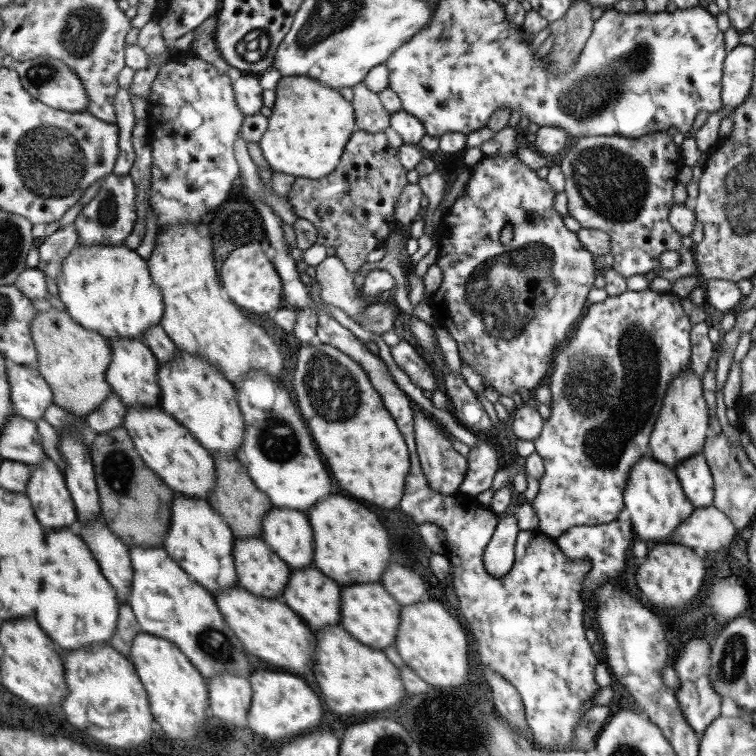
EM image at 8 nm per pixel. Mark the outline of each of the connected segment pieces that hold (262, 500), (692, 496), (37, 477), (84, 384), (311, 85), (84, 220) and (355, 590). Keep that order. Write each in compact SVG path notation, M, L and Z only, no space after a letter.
M231 454L214 455L218 466L217 486L209 496L211 506L222 515L234 531L236 538L255 538L263 535L263 520L274 508L274 502L263 492L250 476L244 464Z
M702 453L681 460L673 472L693 508L712 505L713 479Z
M47 456L43 464L30 466L31 480L27 484L27 496L32 506L37 508L39 522L43 522L45 530L76 529L78 511L74 498L66 481L64 471Z
M54 307L39 312L31 322L31 328L38 350L37 367L51 385L54 403L74 415L85 417L101 407L114 392L107 380L107 371L114 362L111 342L81 326L68 311Z
M309 76L283 77L271 111L269 128L259 143L262 155L270 170L296 177L319 180L335 172L347 143L359 130L354 103L345 100L339 89Z
M112 173L100 183L96 196L83 206L75 219L79 232L79 246L123 246L127 236L134 232L138 221L137 192L131 174L117 175Z
M381 582L367 586L351 584L342 586L342 625L350 631L359 642L383 650L397 642L399 626L402 623L402 603L386 589Z

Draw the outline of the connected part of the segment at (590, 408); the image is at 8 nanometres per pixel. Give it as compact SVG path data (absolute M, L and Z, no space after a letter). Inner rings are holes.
M645 288L641 291L625 290L617 296L608 296L603 302L589 304L588 310L579 320L579 328L571 334L569 341L562 345L562 348L555 354L553 370L547 380L547 385L552 391L553 405L551 406L551 418L545 420L543 432L537 440L537 453L539 453L546 467L545 475L539 481L539 491L537 496L532 500L532 505L539 515L540 528L548 535L558 538L567 530L575 526L595 526L610 523L617 518L617 514L623 510L623 489L625 482L629 478L632 467L639 458L649 458L649 432L652 431L655 416L658 415L662 406L665 390L669 382L679 373L683 373L690 365L691 344L689 341L692 324L689 322L687 315L683 313L681 298L671 292L659 293Z

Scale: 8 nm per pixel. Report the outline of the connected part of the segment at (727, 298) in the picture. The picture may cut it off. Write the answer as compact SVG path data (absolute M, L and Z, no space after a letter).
M704 280L705 300L713 308L724 312L735 312L743 296L737 283L731 280Z

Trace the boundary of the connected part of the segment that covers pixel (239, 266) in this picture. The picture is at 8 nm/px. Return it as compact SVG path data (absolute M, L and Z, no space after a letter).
M262 243L241 246L223 266L223 286L227 286L231 298L235 298L235 304L257 314L276 312L277 308L283 306L283 280L277 272L273 258L267 256L268 250Z

